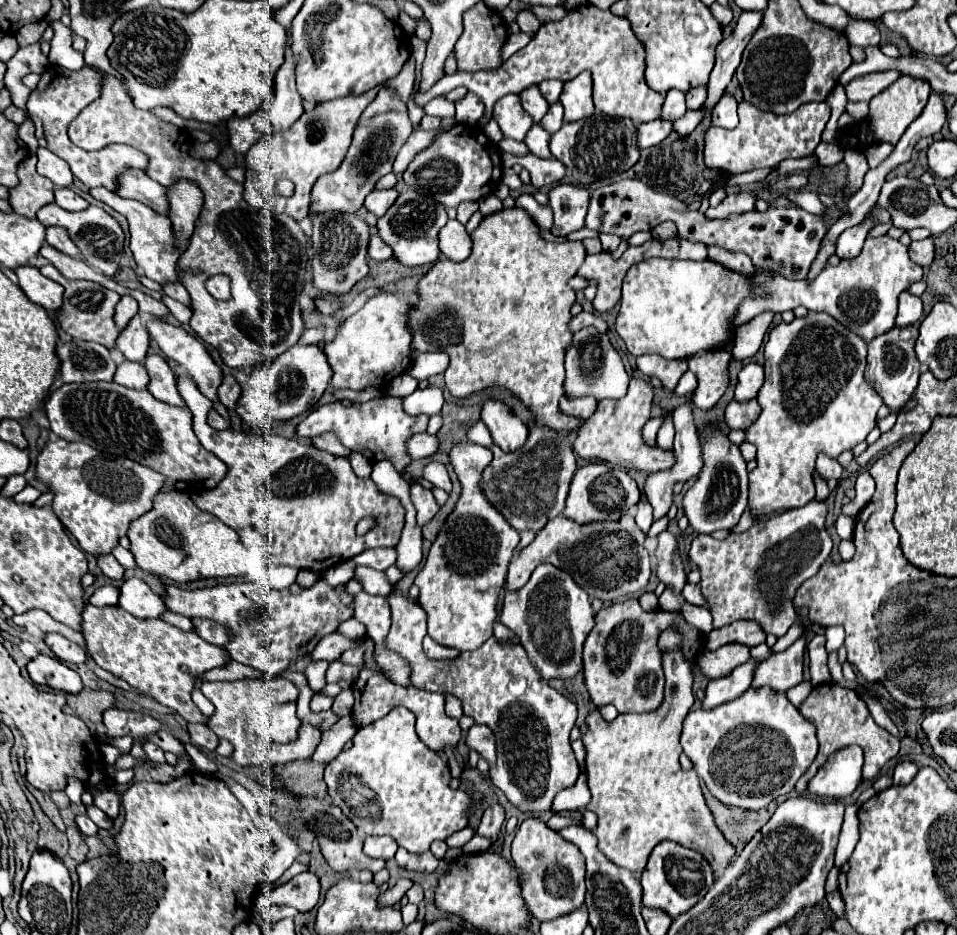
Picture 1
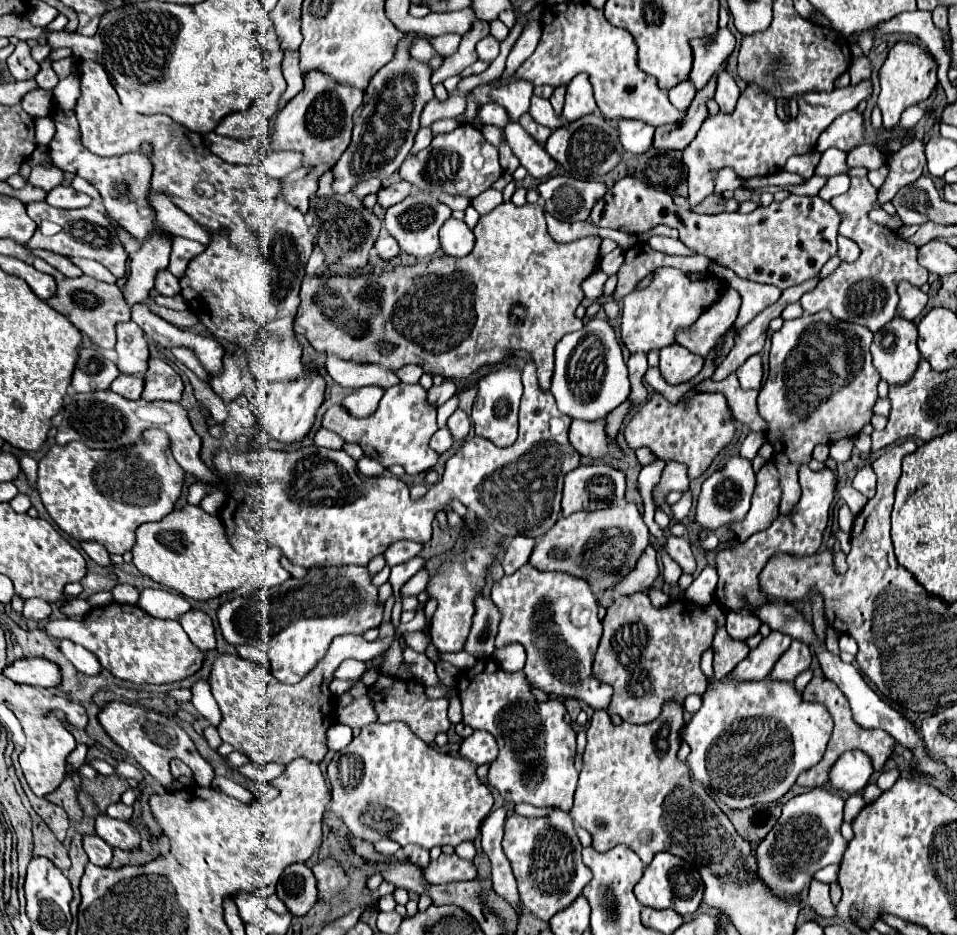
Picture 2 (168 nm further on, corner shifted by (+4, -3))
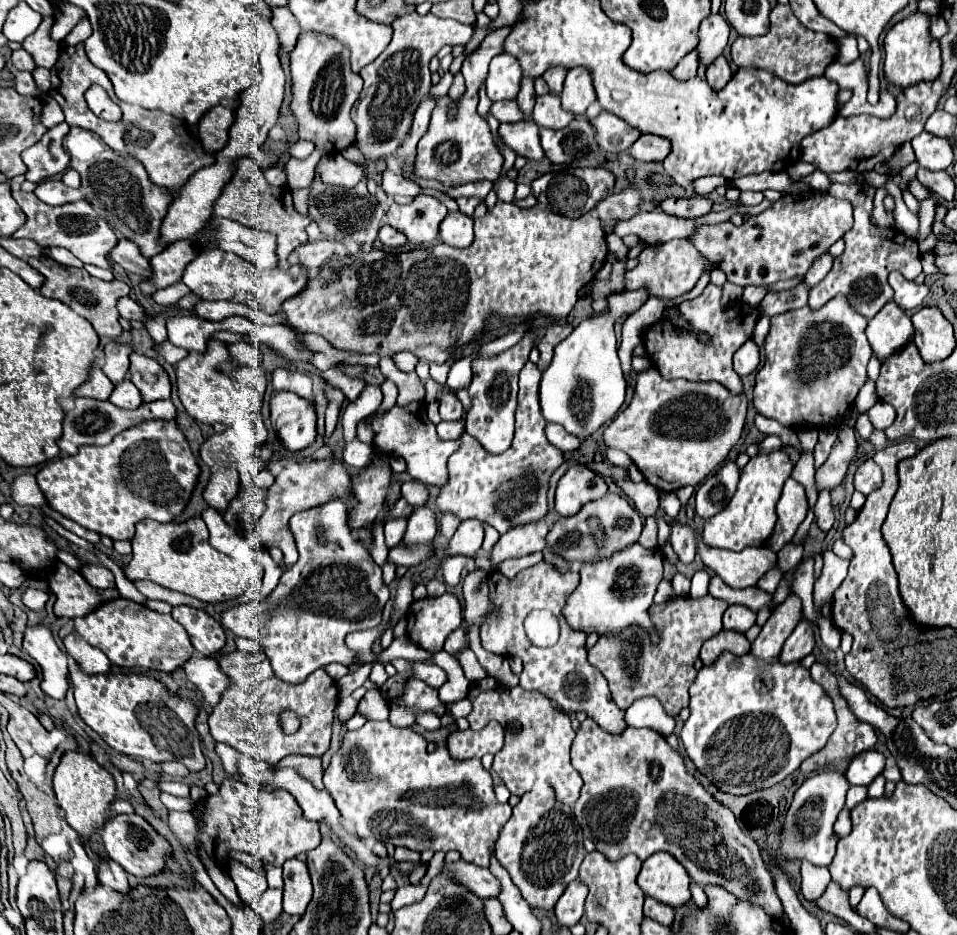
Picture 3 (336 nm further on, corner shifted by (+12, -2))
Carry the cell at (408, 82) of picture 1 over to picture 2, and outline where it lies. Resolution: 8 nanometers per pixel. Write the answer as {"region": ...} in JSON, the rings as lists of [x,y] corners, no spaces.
{"region":[[[306,74],[302,92],[298,92],[276,116],[268,152],[290,150],[302,154],[302,166],[280,180],[280,196],[290,206],[296,206],[302,214],[308,212],[310,198],[318,190],[320,174],[328,172],[338,162],[340,154],[348,148],[352,136],[352,114],[362,104],[362,96],[362,90],[328,82],[324,74]]]}

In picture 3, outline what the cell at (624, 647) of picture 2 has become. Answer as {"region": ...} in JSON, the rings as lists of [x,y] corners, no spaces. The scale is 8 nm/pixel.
{"region":[[[712,595],[700,599],[672,597],[670,601],[650,609],[650,617],[656,629],[660,629],[658,645],[652,645],[644,631],[632,627],[620,633],[618,639],[600,637],[588,651],[588,661],[606,677],[612,699],[620,709],[628,709],[640,697],[654,695],[664,705],[666,713],[676,717],[684,707],[688,707],[688,687],[696,679],[694,661],[698,659],[700,647],[706,639],[722,631],[722,615],[726,607],[726,601]]]}

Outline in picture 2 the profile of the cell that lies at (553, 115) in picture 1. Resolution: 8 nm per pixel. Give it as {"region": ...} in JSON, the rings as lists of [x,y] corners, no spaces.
{"region":[[[558,86],[558,88],[554,90],[554,94],[550,96],[550,104],[552,104],[552,108],[554,108],[556,116],[560,116],[560,114],[562,114],[562,104],[564,104],[564,94],[566,94],[566,86]]]}

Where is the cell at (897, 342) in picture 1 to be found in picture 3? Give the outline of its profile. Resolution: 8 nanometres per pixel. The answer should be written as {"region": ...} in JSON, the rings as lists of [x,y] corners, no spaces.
{"region":[[[888,301],[880,309],[880,313],[876,313],[868,321],[866,335],[872,345],[872,351],[882,361],[884,357],[892,355],[892,351],[896,351],[898,347],[912,341],[914,327],[912,327],[912,321],[906,315],[906,311],[900,309],[894,301]]]}

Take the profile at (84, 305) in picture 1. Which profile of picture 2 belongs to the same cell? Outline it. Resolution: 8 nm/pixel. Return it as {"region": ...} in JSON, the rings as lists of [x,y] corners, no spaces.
{"region":[[[36,258],[32,266],[40,272],[44,272],[44,274],[54,276],[54,280],[58,284],[58,292],[56,292],[54,298],[48,300],[48,306],[54,308],[56,312],[64,314],[98,348],[114,348],[114,344],[116,344],[116,332],[114,332],[116,324],[130,320],[130,306],[124,302],[122,290],[116,284],[106,284],[106,282],[100,282],[96,278],[90,278],[90,276],[66,278],[56,268],[52,268],[50,264],[46,264],[40,258]]]}

